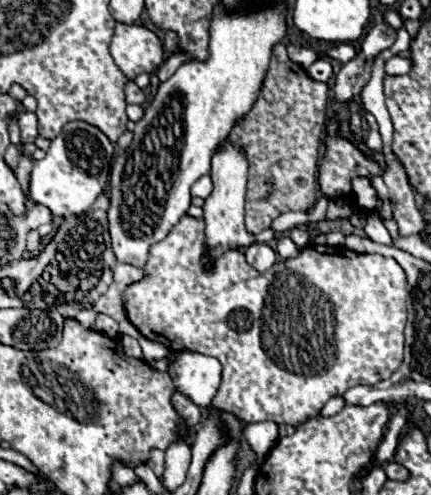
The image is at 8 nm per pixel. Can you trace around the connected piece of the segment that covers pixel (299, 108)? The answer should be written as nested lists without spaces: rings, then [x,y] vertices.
[[[283,43],[275,45],[259,99],[229,135],[249,163],[247,193],[251,193],[251,199],[245,201],[249,233],[267,229],[281,213],[309,211],[317,203],[317,149],[325,127],[327,93],[327,83],[313,81],[301,65],[289,59]]]

